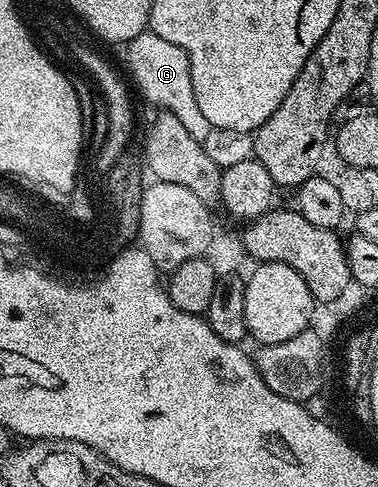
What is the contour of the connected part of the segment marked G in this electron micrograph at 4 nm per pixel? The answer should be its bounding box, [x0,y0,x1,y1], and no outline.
[126,31,212,142]

